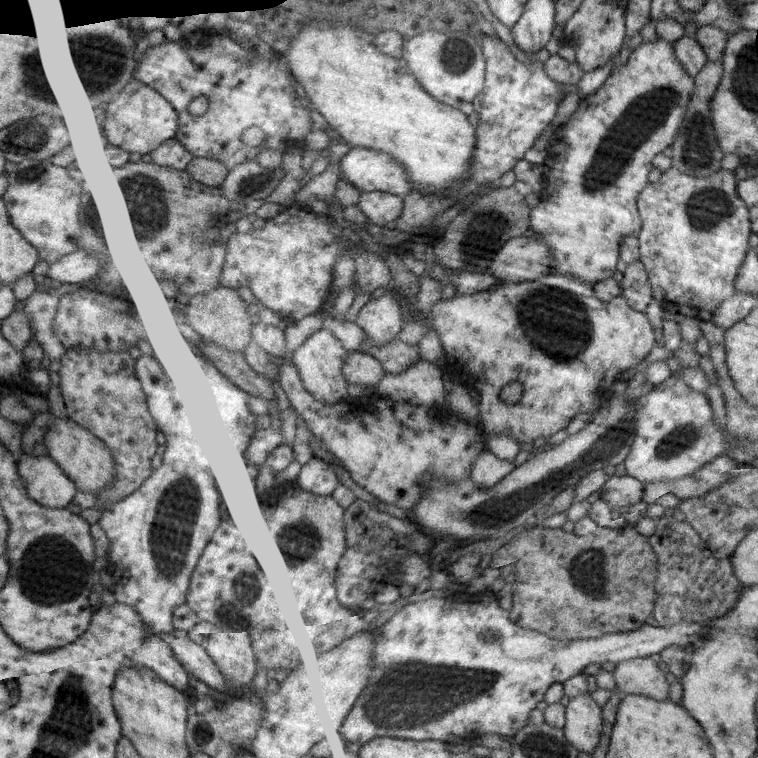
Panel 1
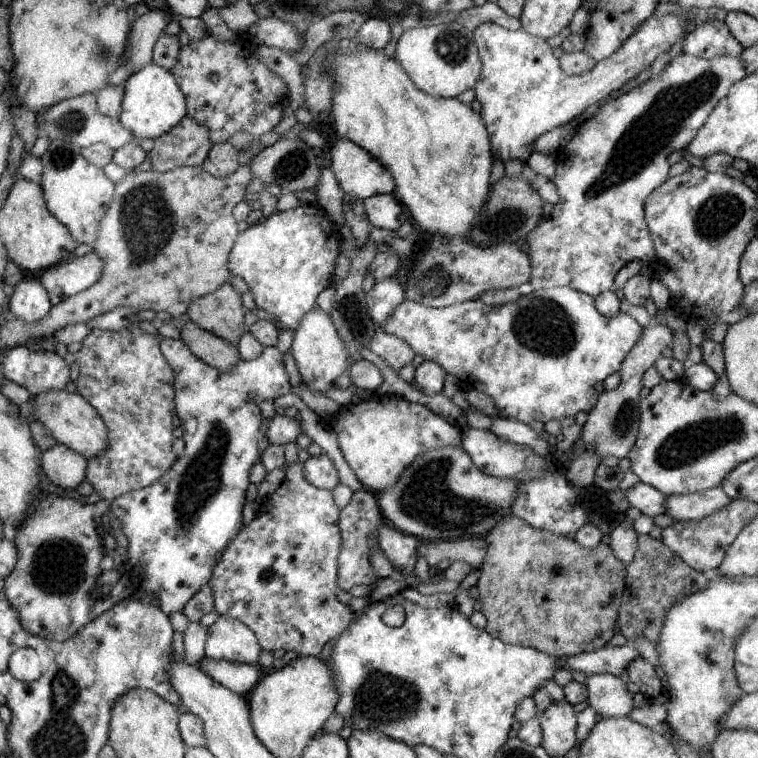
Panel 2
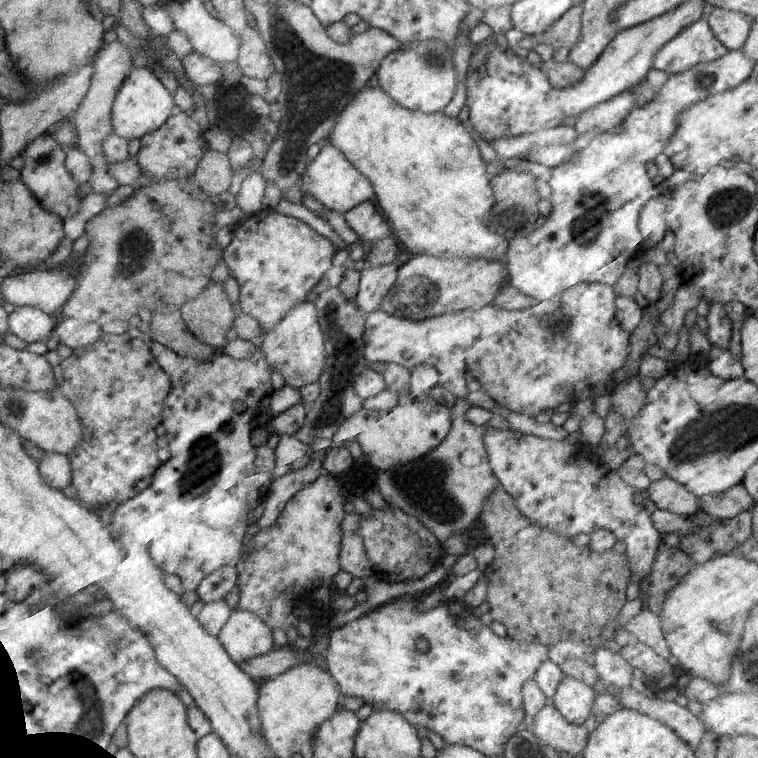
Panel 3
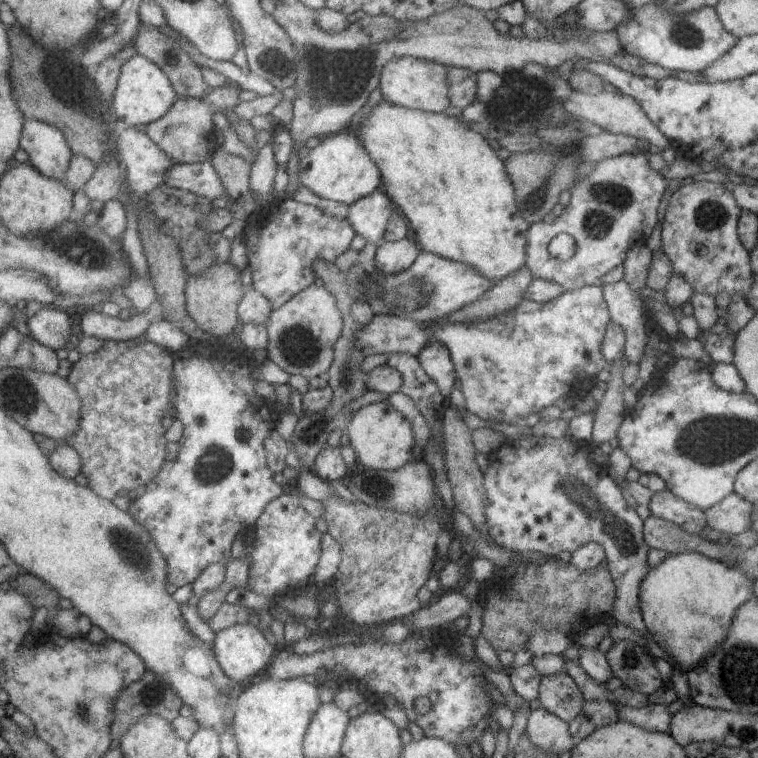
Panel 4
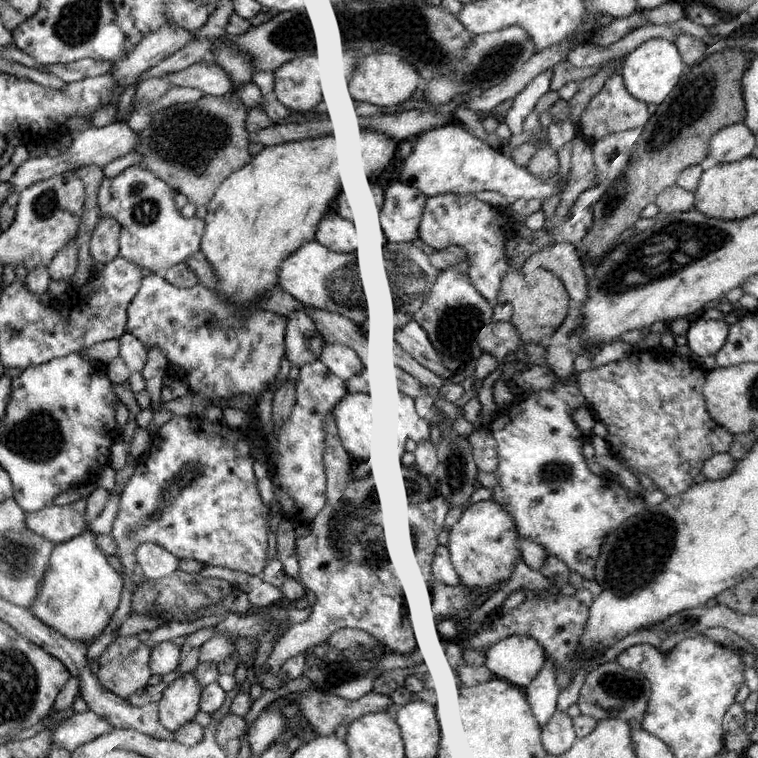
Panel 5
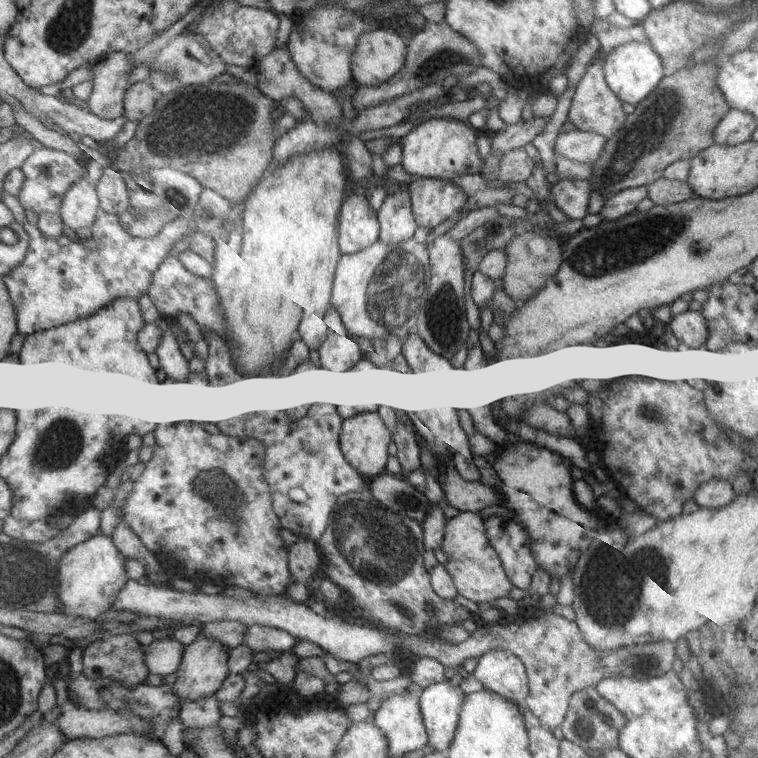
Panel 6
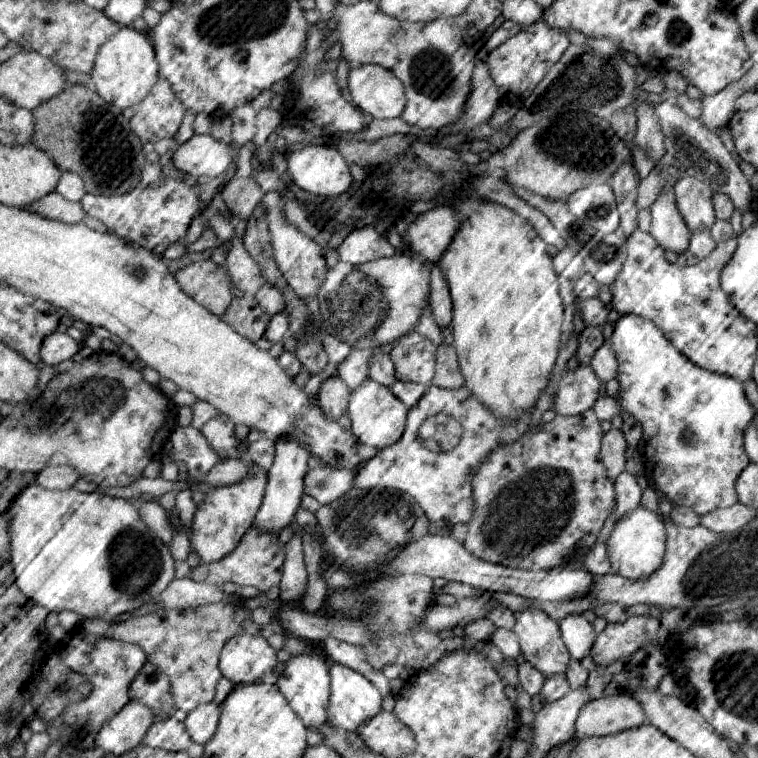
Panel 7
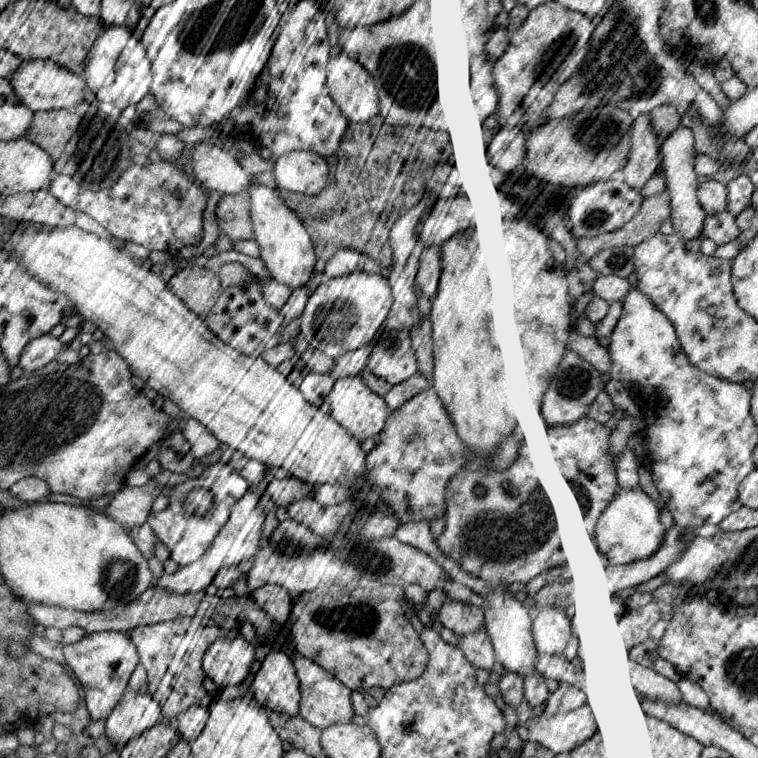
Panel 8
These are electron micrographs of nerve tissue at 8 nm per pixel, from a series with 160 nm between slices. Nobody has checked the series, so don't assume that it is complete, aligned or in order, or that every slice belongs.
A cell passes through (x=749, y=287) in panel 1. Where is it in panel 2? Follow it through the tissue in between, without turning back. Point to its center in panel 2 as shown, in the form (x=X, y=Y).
(x=754, y=261)

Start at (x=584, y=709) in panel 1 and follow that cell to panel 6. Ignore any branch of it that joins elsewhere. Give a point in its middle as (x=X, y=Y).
(x=203, y=670)

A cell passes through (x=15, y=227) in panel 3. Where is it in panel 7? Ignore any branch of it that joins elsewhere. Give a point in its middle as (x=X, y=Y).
(x=17, y=176)

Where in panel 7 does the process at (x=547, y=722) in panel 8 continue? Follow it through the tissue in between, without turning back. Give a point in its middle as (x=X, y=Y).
(x=614, y=713)

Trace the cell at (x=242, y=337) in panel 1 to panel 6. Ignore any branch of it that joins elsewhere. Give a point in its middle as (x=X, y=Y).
(x=531, y=257)

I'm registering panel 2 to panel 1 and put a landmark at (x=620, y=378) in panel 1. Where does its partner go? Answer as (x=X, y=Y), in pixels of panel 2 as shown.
(x=617, y=384)

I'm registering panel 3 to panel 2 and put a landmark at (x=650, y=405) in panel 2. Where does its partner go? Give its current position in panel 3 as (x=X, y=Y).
(x=662, y=397)

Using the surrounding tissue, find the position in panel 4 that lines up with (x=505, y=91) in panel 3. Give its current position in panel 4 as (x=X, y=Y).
(x=517, y=83)

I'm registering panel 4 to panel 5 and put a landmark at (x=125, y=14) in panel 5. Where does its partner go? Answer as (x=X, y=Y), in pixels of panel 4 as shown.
(x=631, y=21)

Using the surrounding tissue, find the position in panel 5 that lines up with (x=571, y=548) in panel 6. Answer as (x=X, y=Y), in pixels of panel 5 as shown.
(x=598, y=529)

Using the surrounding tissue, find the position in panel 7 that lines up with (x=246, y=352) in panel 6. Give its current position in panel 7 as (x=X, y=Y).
(x=517, y=363)

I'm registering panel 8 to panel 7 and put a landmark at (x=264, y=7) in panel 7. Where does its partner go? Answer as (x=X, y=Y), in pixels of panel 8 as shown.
(x=251, y=9)

